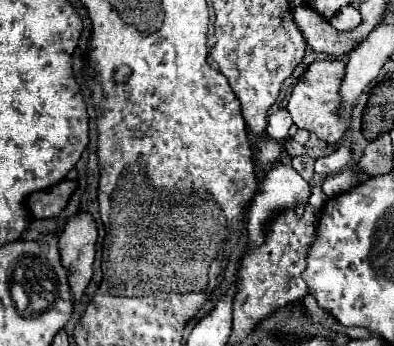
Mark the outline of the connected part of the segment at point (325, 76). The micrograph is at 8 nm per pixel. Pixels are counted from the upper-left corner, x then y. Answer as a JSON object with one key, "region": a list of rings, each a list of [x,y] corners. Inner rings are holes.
{"region":[[[339,59],[333,61],[315,61],[305,71],[303,79],[293,87],[289,97],[287,111],[291,113],[295,125],[309,133],[315,133],[319,139],[327,143],[337,143],[344,135],[348,125],[341,119],[339,113],[339,83],[345,75],[345,63]]]}

